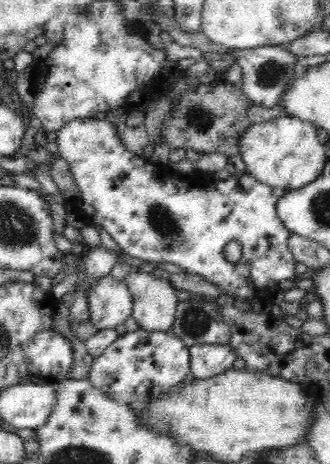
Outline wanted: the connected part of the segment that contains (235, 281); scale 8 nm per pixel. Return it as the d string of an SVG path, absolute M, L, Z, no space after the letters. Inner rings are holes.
M74 119L57 132L56 144L70 165L74 182L82 193L78 202L83 214L85 217L98 218L98 226L110 234L121 252L143 260L148 266L162 262L179 265L187 273L202 276L234 297L260 302L269 299L262 296L258 288L268 288L274 296L276 289L280 288L278 284L294 277L296 270L301 270L296 268L299 265L288 249L291 230L284 226L276 213L276 206L287 190L264 184L248 174L240 178L219 180L202 188L190 188L184 180L178 178L162 176L160 180L160 176L154 174L155 166L130 152L120 139L120 133L121 127L114 126L106 119ZM232 240L240 242L242 246L241 258L236 264L228 262L224 257L224 248Z

